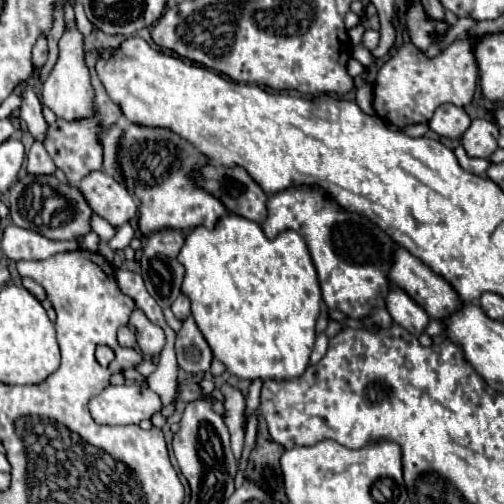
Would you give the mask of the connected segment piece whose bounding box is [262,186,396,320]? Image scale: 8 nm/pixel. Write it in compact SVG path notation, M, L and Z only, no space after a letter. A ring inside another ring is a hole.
M288 188L268 196L266 208L268 218L262 224L262 230L268 238L274 238L284 230L294 230L306 240L318 272L322 298L330 310L340 310L358 320L372 308L384 306L384 294L390 288L386 274L392 264L392 250L396 248L386 232L360 214L338 210L320 188Z

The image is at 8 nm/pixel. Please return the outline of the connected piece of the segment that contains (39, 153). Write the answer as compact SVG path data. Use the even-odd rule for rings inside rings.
M34 142L32 148L28 150L28 156L26 156L26 170L30 174L54 174L56 166L52 162L52 158L48 156L48 152L44 150L44 144L42 142Z

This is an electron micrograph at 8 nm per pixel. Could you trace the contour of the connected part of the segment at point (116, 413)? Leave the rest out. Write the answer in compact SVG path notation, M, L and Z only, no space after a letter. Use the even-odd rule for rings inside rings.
M138 384L108 386L88 402L94 422L102 426L138 424L162 408L160 396Z

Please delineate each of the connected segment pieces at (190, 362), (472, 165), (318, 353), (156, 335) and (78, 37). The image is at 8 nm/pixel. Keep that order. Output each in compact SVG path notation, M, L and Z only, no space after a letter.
M192 316L182 322L180 332L176 334L176 356L178 366L190 374L200 374L210 368L212 350L200 334Z
M456 146L456 148L454 148L454 156L456 156L458 164L460 164L464 170L468 170L468 172L472 172L472 174L478 174L478 176L482 176L482 174L486 172L486 168L490 166L488 160L466 156L466 152L464 152L462 146Z
M322 332L316 338L316 344L314 344L314 350L312 350L312 356L310 356L310 364L316 364L326 354L326 348L328 348L328 336Z
M134 310L130 314L128 328L136 334L140 352L150 358L158 358L158 354L164 348L164 330L160 326L152 324L140 310Z
M76 26L64 28L62 38L58 40L58 50L60 54L58 54L56 66L46 78L44 88L42 88L42 104L48 106L58 118L64 118L68 122L94 116L96 114L94 86L90 80L90 70L84 62L84 34Z

